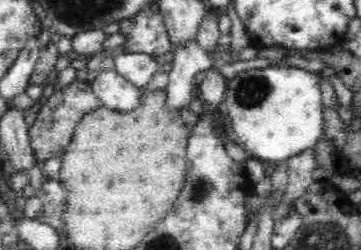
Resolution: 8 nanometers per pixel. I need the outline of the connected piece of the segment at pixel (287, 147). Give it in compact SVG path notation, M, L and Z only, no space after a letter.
M267 66L241 71L227 82L227 91L222 105L229 130L235 141L249 157L262 161L284 162L292 155L314 148L323 136L324 118L322 91L319 76L302 68L293 66Z

